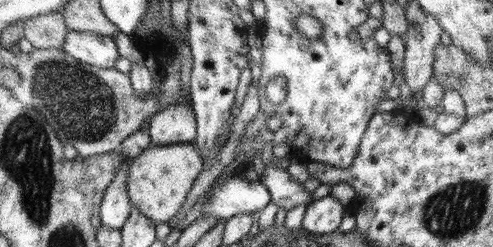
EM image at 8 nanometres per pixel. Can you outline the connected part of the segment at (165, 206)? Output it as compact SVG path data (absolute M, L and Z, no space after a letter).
M190 142L149 146L129 165L127 194L131 198L131 207L135 206L157 224L169 222L187 201L187 193L204 166L201 152Z

